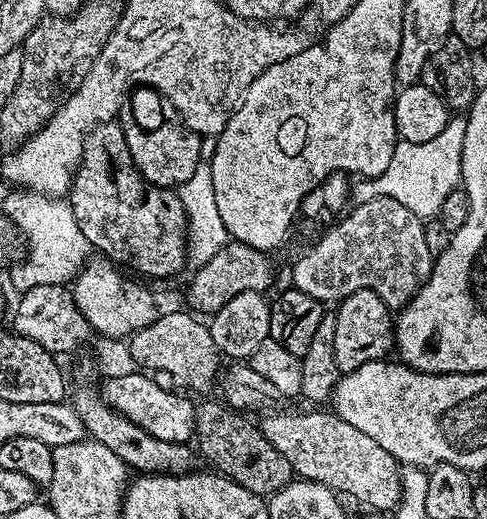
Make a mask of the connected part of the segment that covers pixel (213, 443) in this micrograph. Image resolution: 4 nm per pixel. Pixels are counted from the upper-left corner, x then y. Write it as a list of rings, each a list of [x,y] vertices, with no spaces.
[[[209,400],[206,404],[198,403],[197,431],[195,444],[201,447],[205,460],[212,471],[226,476],[228,480],[234,480],[243,490],[251,490],[256,496],[268,498],[278,492],[283,486],[287,486],[294,479],[295,473],[291,462],[267,442],[267,438],[261,432],[256,423],[248,420],[248,415],[242,414],[236,408],[230,408],[224,402]]]

